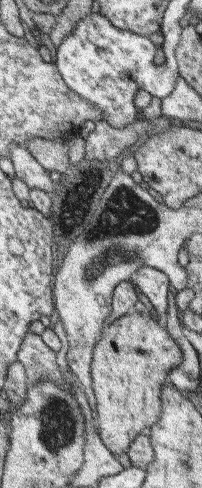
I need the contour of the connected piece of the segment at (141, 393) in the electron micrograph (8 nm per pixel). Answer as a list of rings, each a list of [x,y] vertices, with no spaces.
[[[135,310],[128,311],[125,315],[107,325],[107,332],[103,332],[92,352],[90,374],[92,377],[92,391],[95,402],[95,423],[98,436],[102,444],[112,453],[126,453],[135,436],[139,436],[145,427],[151,428],[160,419],[162,413],[162,398],[160,392],[167,381],[169,369],[181,363],[179,346],[173,343],[163,327],[157,327],[153,317],[142,315]]]

